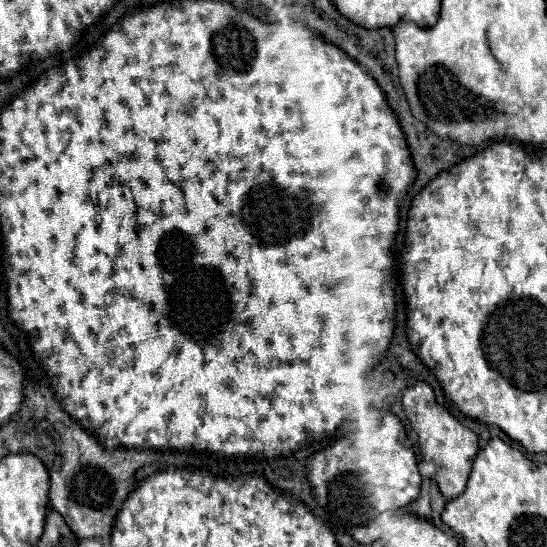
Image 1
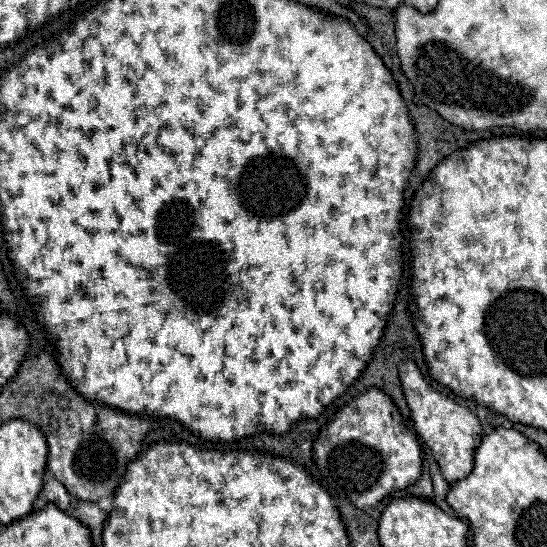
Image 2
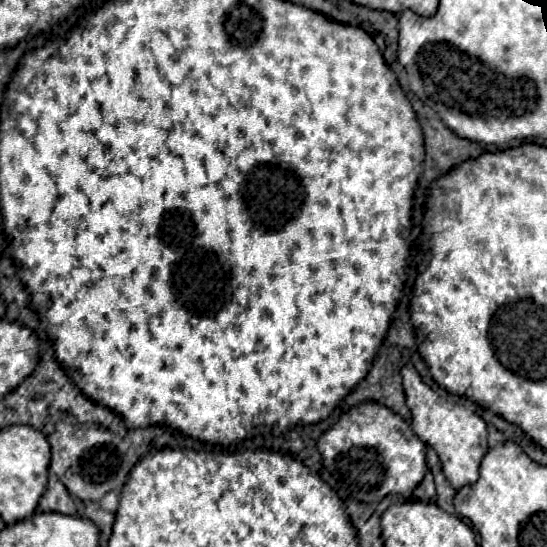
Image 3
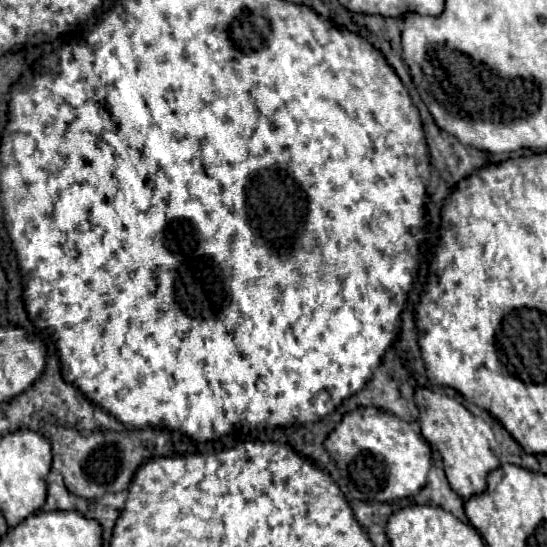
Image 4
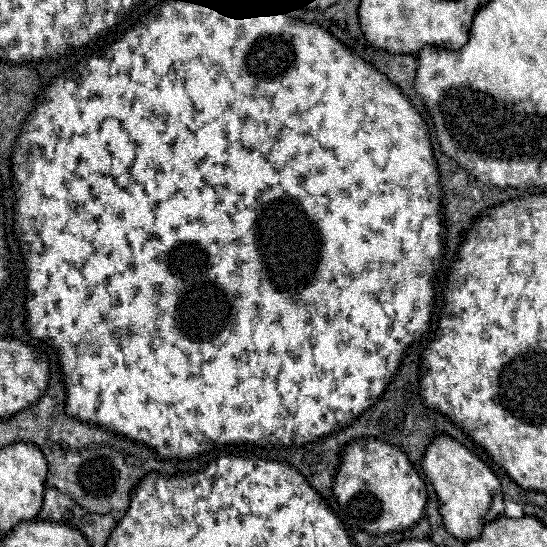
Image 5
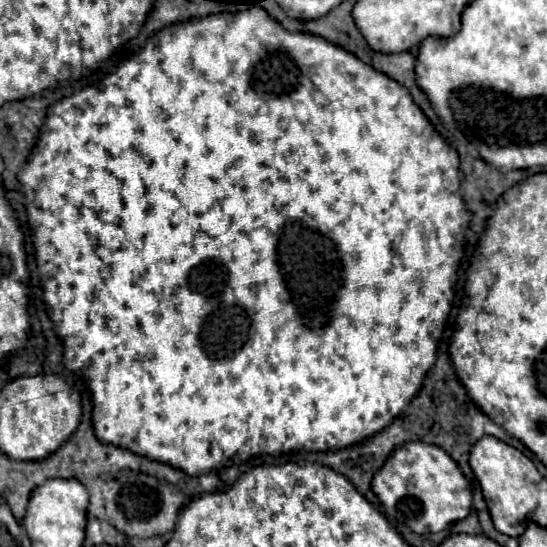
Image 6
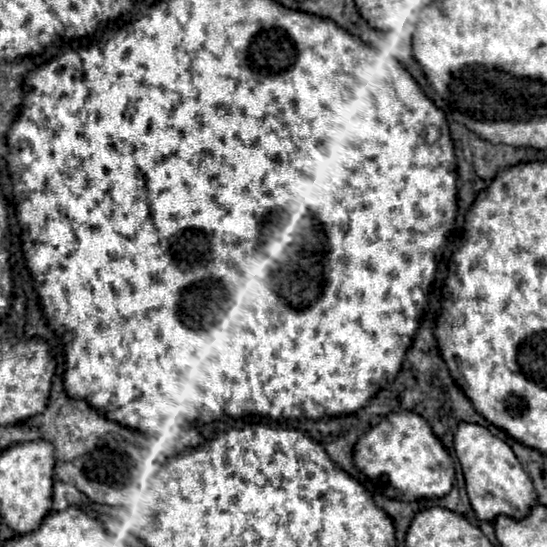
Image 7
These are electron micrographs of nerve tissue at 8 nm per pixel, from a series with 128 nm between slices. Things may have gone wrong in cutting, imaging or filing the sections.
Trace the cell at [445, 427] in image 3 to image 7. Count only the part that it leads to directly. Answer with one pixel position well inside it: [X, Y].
[498, 484]

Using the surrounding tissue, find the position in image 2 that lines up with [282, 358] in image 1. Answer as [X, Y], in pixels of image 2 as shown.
[278, 323]

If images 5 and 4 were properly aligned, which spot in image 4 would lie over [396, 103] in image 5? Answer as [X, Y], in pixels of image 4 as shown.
[384, 74]

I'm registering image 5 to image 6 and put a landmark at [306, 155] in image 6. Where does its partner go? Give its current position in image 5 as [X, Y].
[302, 149]

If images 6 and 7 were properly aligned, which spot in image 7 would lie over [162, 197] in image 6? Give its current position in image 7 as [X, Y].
[143, 164]

